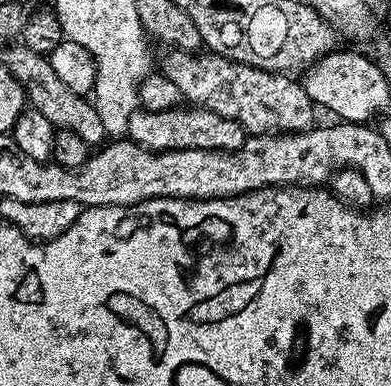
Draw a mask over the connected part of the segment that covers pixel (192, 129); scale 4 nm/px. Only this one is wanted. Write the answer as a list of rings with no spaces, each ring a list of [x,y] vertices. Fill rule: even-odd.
[[[140,108],[130,117],[126,134],[129,141],[157,153],[165,150],[183,150],[184,148],[239,150],[248,137],[247,131],[236,120],[201,108],[175,108],[164,112]]]

